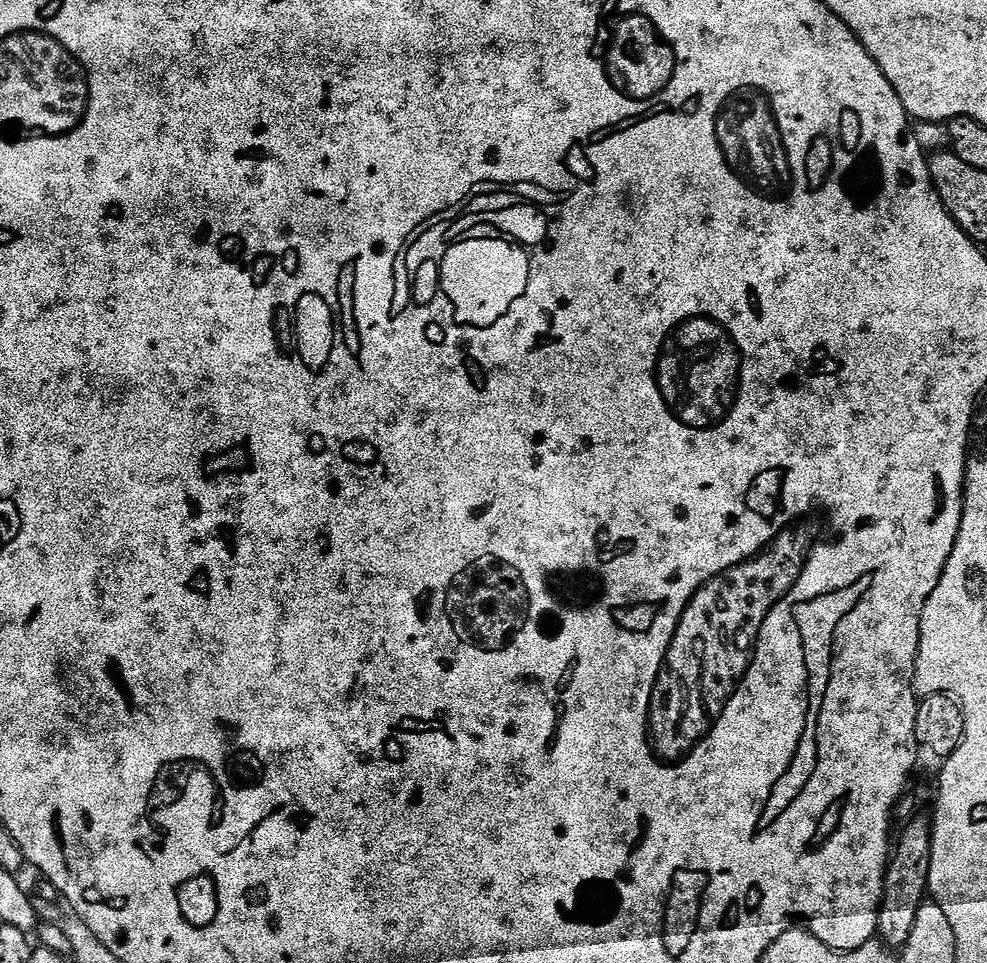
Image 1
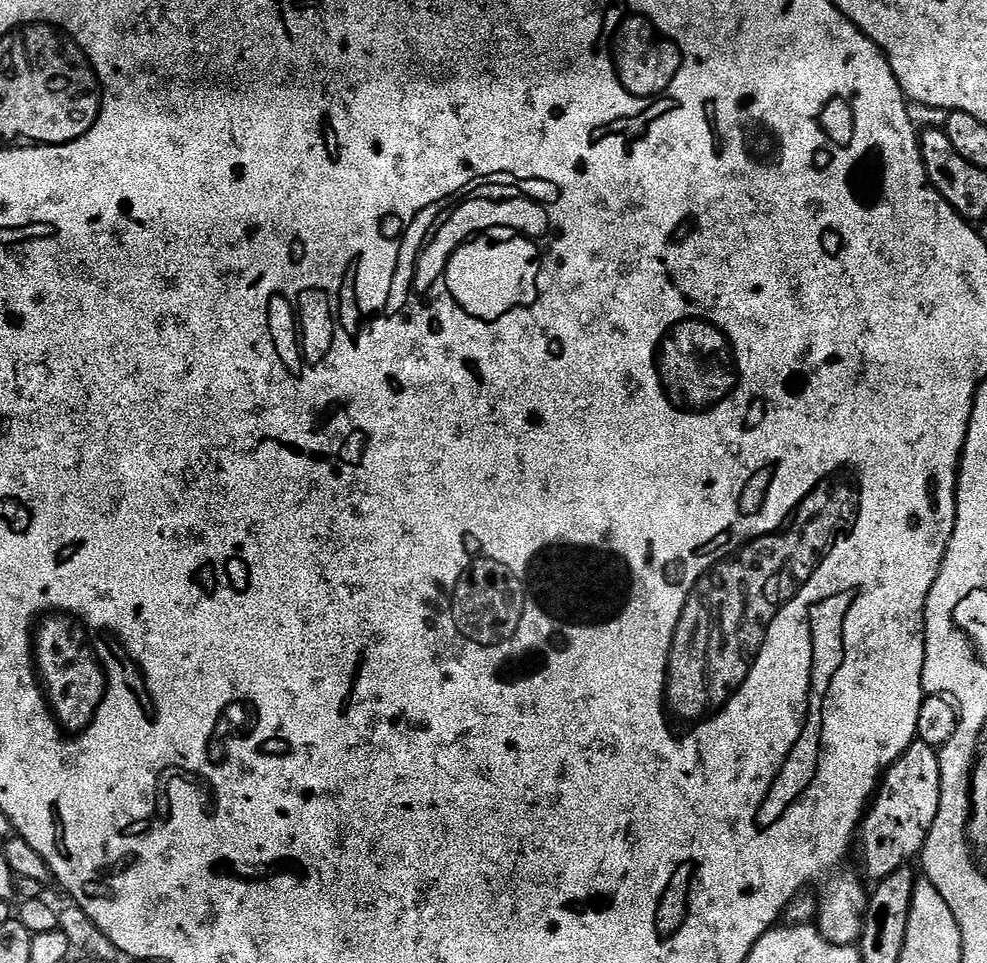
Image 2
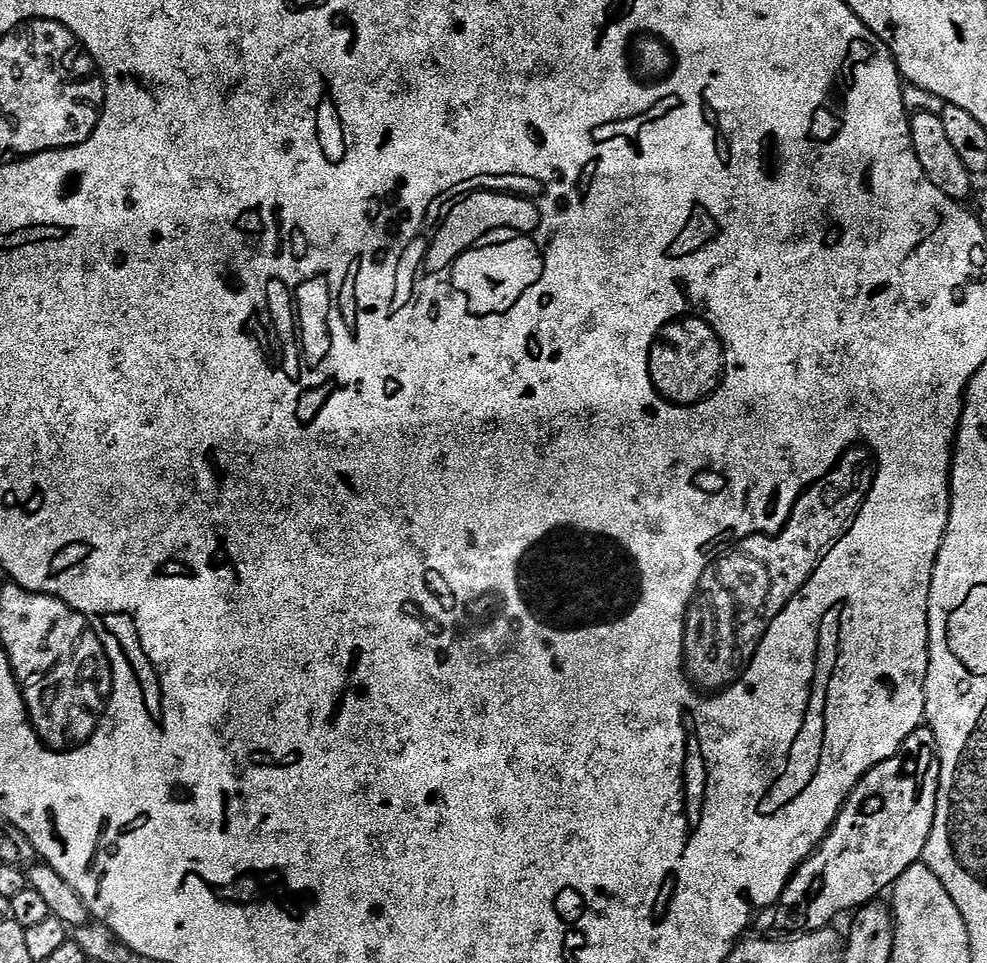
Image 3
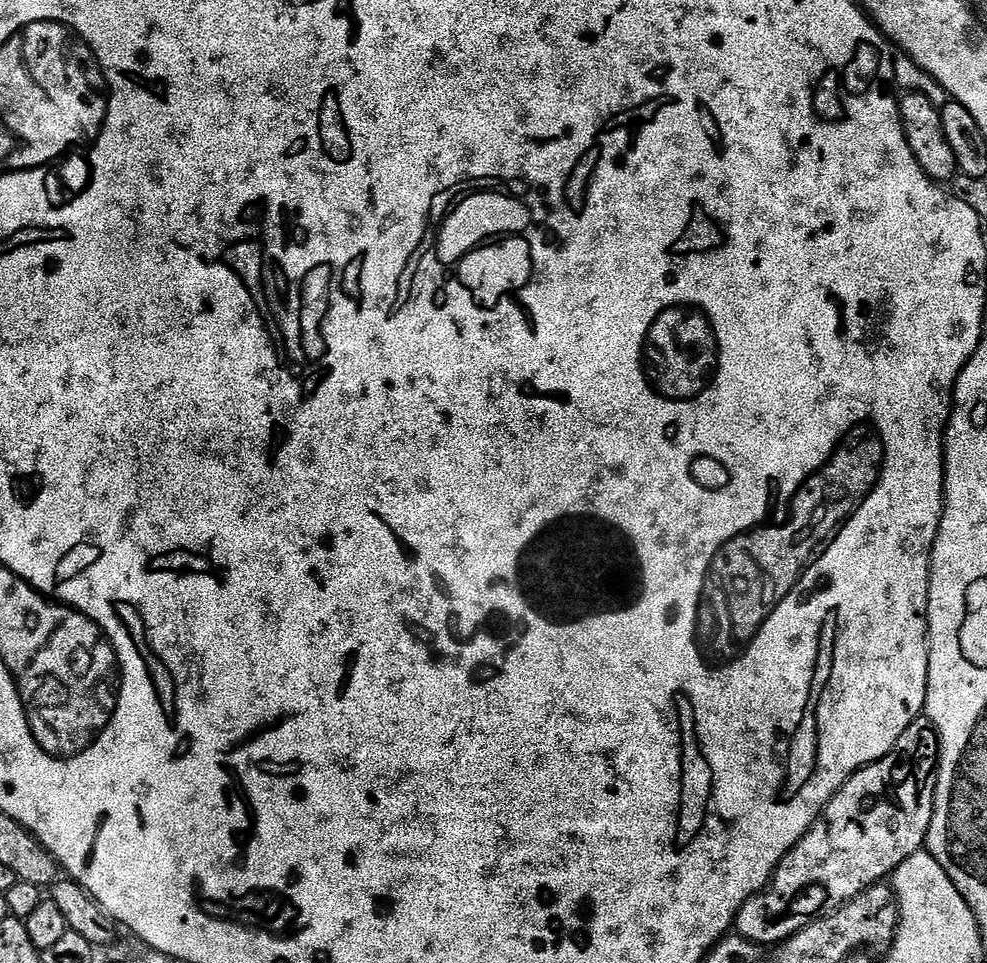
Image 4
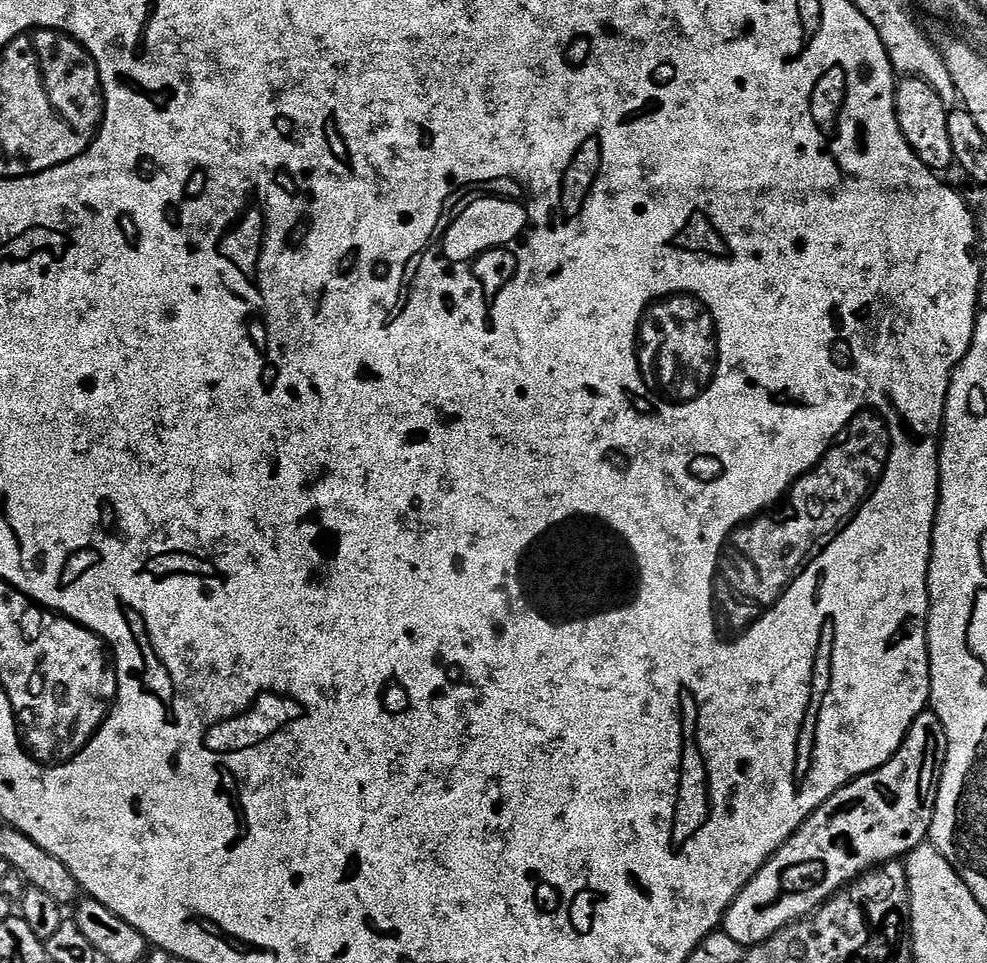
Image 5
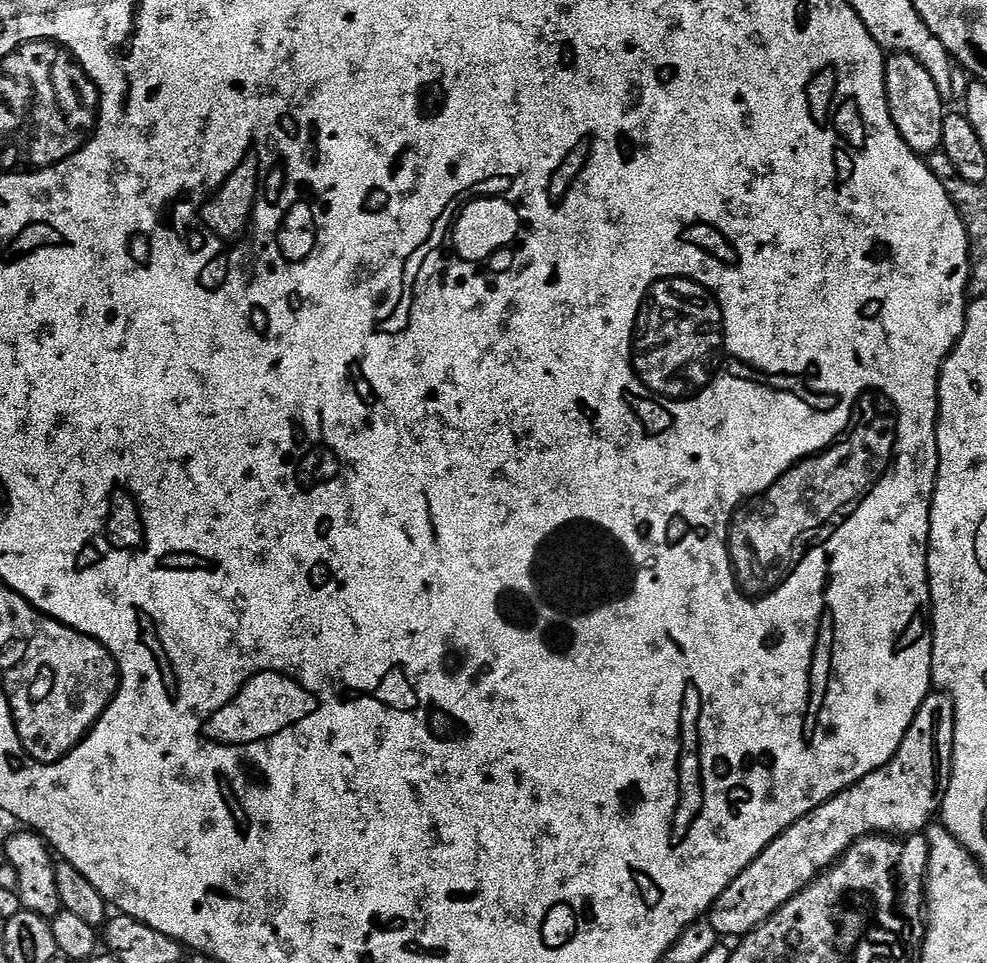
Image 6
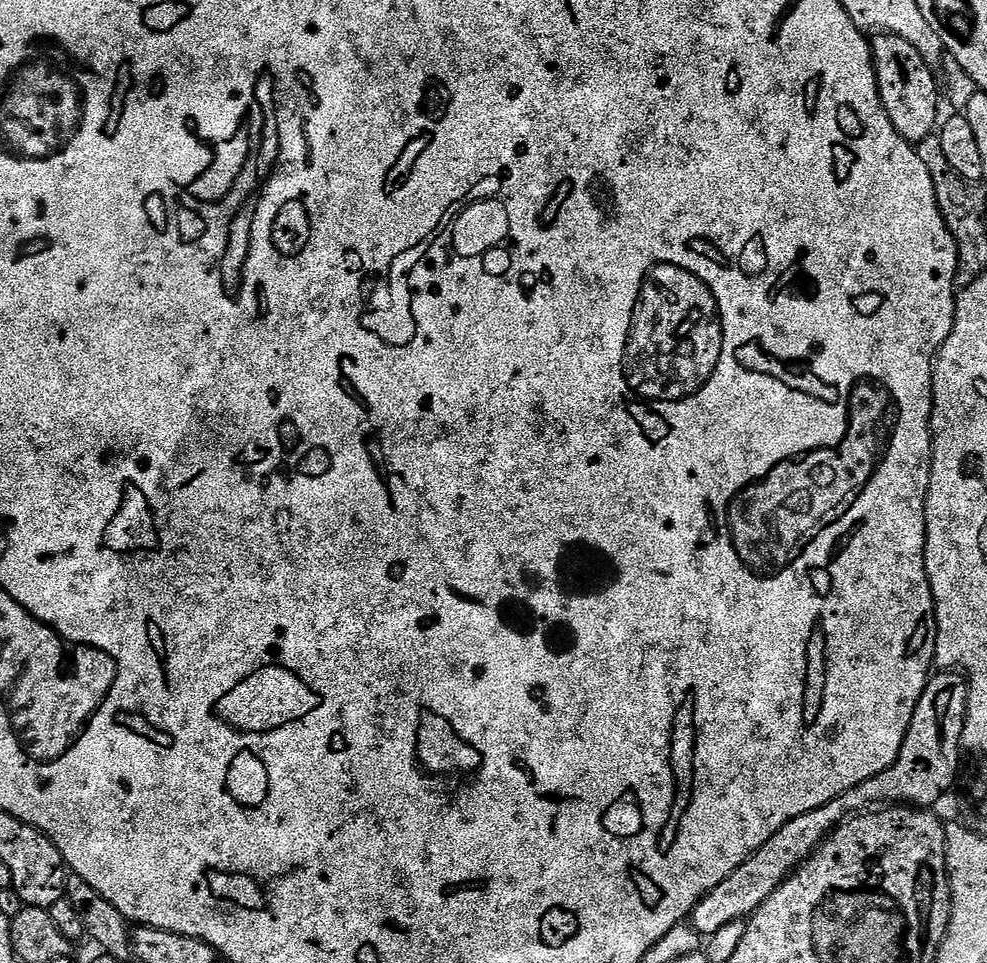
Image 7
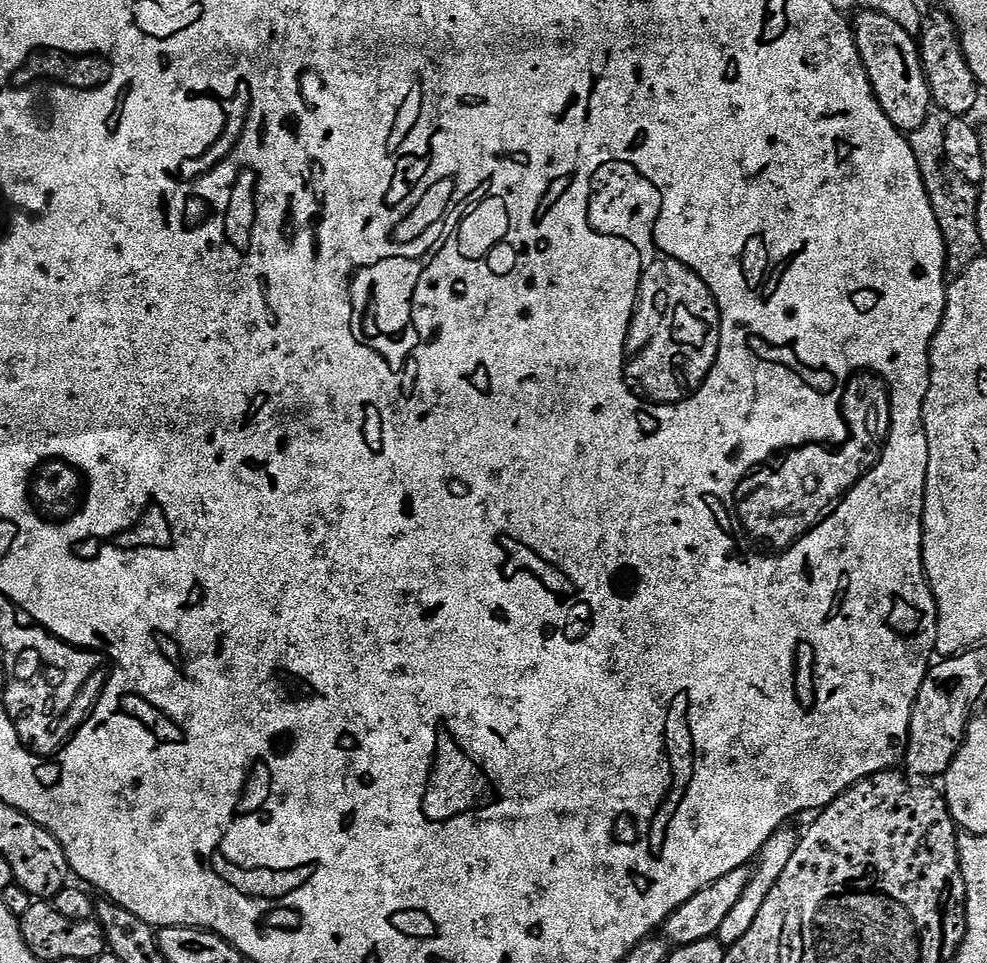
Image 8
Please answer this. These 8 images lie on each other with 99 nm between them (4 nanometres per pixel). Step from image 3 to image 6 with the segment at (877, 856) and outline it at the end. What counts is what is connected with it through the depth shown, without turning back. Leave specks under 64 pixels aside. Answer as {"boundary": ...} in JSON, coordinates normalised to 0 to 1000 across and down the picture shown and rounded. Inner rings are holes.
{"boundary":[[[955,717],[941,719],[934,733],[928,739],[922,758],[918,758],[918,766],[914,766],[914,775],[910,775],[908,785],[898,791],[890,800],[877,804],[868,814],[862,814],[845,829],[841,829],[833,837],[829,837],[819,847],[814,847],[804,858],[800,858],[723,937],[723,941],[716,949],[716,956],[723,962],[726,973],[746,972],[753,974],[763,968],[770,960],[775,960],[793,939],[800,937],[818,918],[824,918],[828,910],[839,904],[852,889],[858,885],[862,876],[866,876],[875,868],[884,866],[932,866],[945,855],[954,829],[960,819],[965,807],[965,780],[967,779],[967,729],[965,724]]]}

